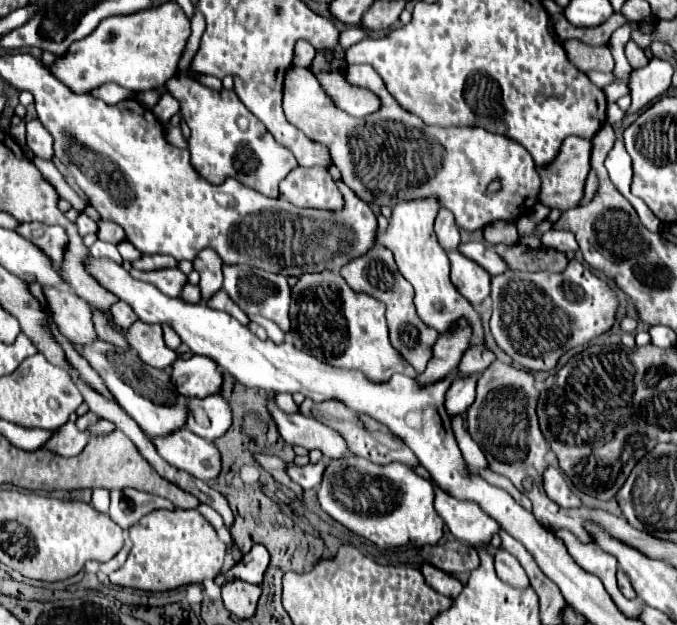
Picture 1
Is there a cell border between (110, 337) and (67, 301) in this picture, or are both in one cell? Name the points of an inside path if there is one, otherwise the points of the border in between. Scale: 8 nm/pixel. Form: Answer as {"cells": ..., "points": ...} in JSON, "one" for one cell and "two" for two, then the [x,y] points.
{"cells":"two","points":[[92,308],[93,322],[95,322],[95,330],[98,334],[99,340]]}

